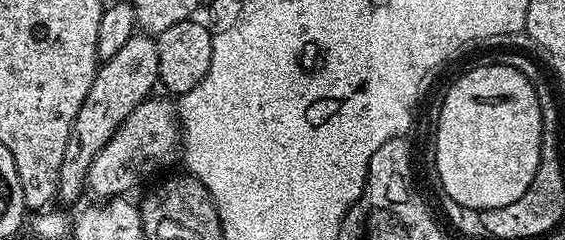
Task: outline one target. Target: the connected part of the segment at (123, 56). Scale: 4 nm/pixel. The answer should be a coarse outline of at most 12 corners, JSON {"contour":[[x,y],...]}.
{"contour":[[135,34],[79,106],[63,150],[57,195],[73,204],[91,162],[154,95],[159,50]]}

